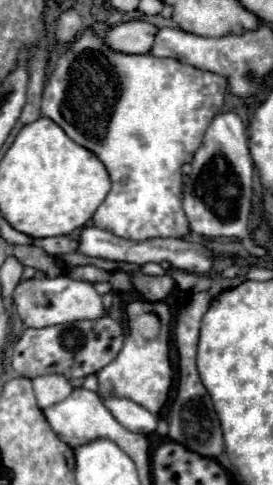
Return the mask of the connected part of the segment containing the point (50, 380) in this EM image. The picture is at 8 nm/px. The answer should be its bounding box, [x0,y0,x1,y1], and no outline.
[32,374,72,410]

